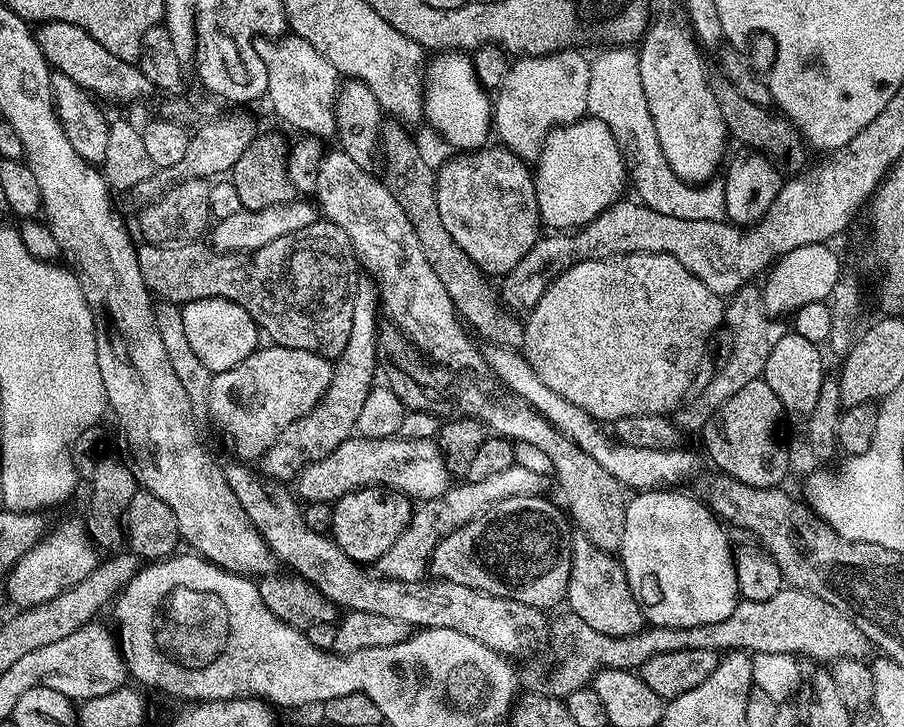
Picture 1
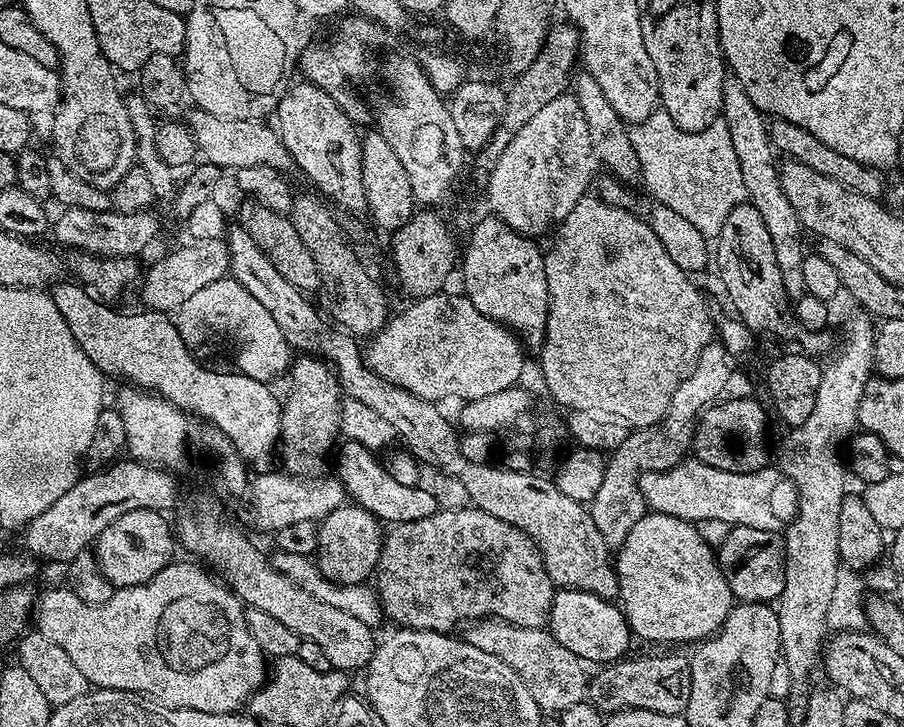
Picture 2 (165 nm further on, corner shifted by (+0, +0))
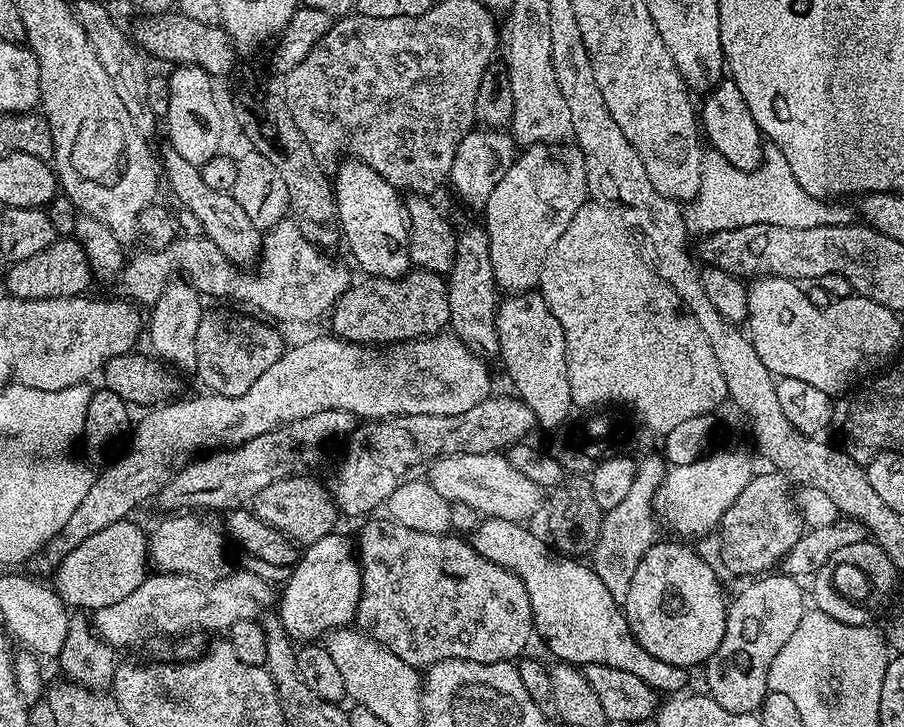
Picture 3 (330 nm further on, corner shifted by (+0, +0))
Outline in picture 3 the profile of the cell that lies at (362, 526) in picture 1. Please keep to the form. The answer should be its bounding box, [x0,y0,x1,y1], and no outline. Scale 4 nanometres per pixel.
[278,530,362,642]

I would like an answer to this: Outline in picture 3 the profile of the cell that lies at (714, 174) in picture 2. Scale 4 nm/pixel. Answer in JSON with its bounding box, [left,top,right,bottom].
[684,146,858,238]

